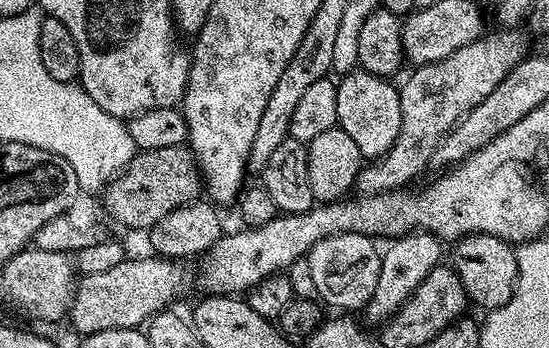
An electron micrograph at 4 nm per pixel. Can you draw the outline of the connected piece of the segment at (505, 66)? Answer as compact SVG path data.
M519 29L499 30L503 31L493 35L487 33L469 45L461 45L457 53L449 53L440 63L419 65L412 70L415 72L399 87L401 129L397 141L382 159L368 162L361 168L354 185L359 195L380 195L411 185L423 170L428 170L433 149L437 149L448 131L452 131L474 107L481 105L518 63L528 58L527 39L515 31Z

